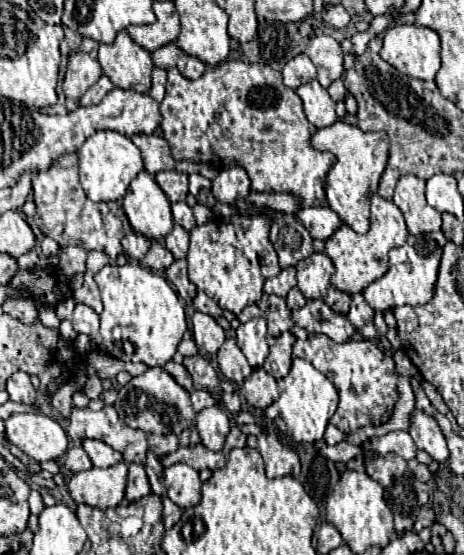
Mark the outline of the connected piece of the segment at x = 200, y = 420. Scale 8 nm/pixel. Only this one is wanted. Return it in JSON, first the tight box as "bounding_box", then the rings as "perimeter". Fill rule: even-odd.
{"bounding_box":[196,405,230,451],"perimeter":[[[212,405],[196,415],[196,429],[210,451],[222,451],[224,439],[230,431],[228,413],[220,405]]]}

